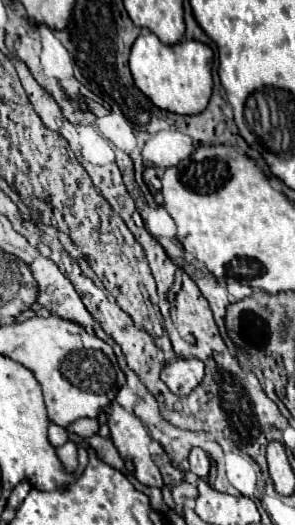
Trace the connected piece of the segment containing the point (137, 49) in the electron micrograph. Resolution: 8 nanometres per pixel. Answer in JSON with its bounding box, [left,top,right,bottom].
[129,32,213,116]

